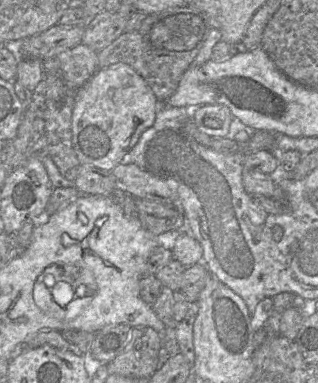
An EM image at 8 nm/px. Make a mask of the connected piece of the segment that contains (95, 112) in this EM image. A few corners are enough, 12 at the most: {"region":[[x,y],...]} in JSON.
{"region":[[129,65],[99,68],[78,89],[72,146],[111,171],[161,103]]}

